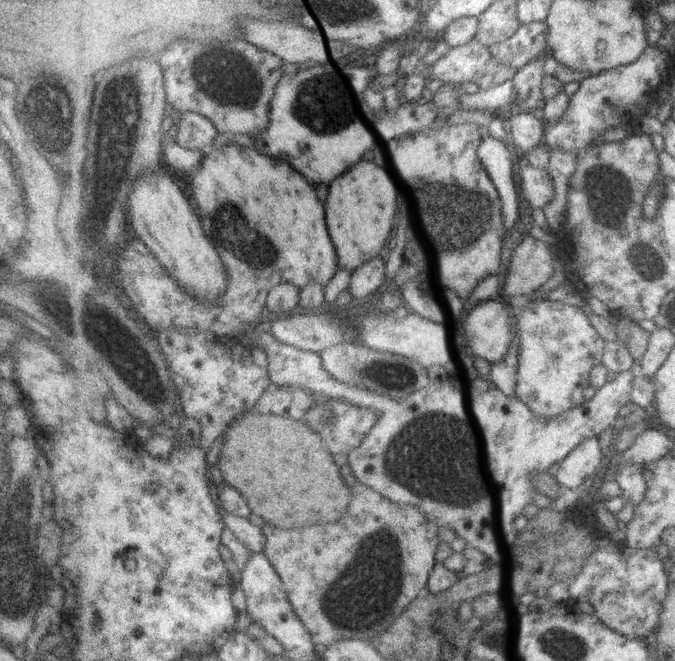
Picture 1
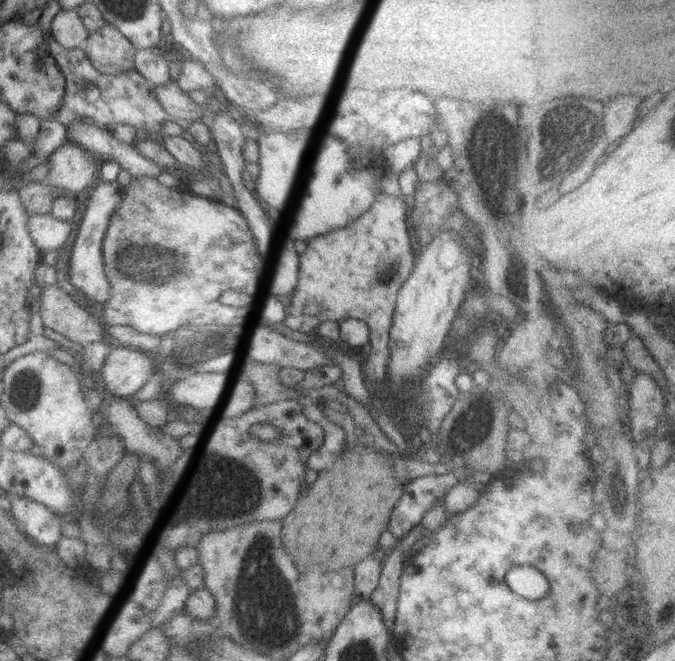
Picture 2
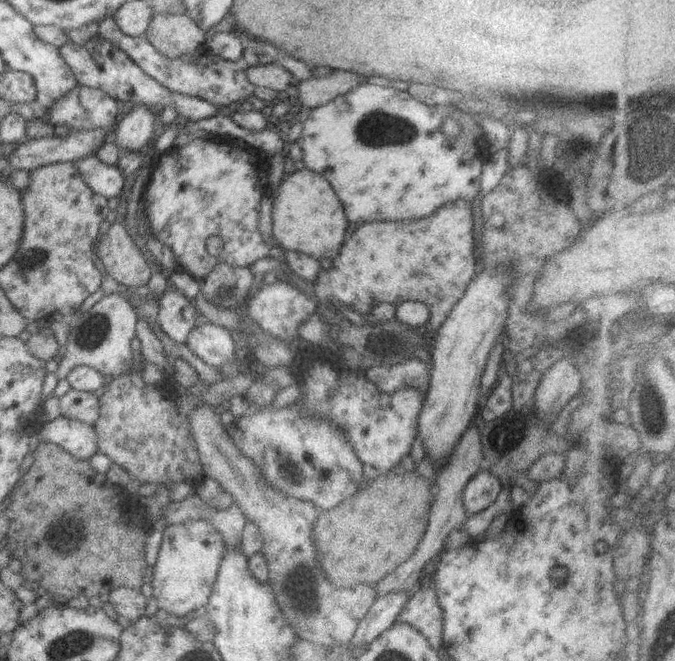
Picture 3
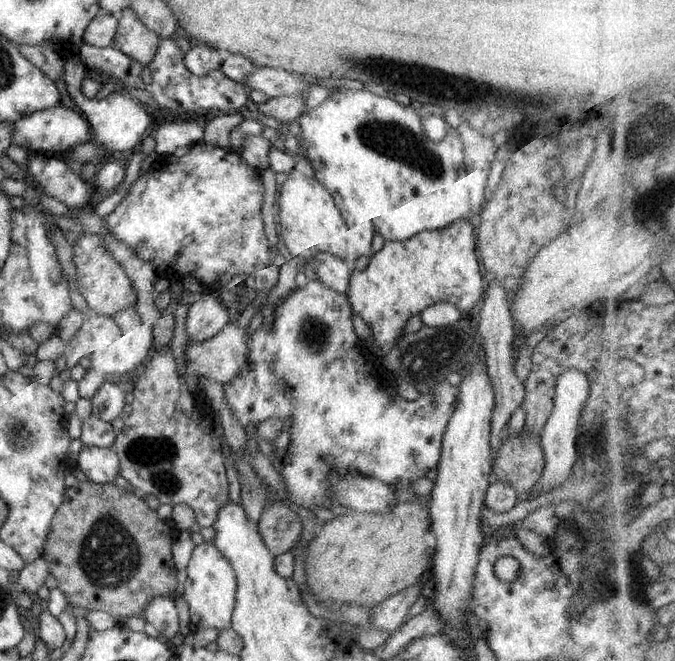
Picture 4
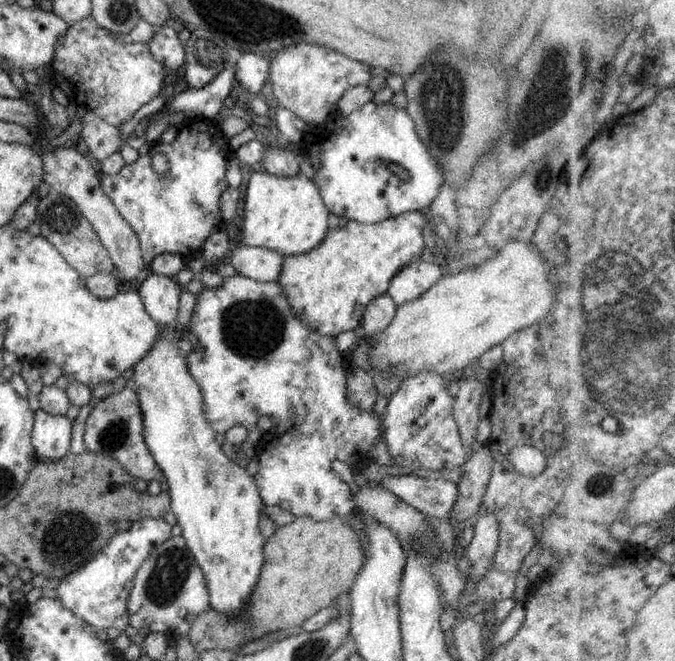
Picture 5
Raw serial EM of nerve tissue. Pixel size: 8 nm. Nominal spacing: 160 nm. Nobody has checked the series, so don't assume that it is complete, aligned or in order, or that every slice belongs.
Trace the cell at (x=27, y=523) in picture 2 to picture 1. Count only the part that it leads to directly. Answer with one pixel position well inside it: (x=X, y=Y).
(x=577, y=467)

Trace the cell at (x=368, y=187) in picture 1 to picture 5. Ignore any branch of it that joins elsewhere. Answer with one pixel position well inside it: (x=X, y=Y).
(x=286, y=215)

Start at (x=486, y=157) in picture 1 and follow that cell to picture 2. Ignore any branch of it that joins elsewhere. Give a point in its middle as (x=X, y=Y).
(x=85, y=272)

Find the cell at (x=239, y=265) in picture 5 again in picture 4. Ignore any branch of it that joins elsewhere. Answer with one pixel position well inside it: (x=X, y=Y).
(x=334, y=273)

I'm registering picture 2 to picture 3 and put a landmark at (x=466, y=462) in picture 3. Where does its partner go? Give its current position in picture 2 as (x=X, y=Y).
(x=414, y=472)

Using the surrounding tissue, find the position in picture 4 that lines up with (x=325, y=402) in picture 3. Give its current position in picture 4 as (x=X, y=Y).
(x=344, y=416)

